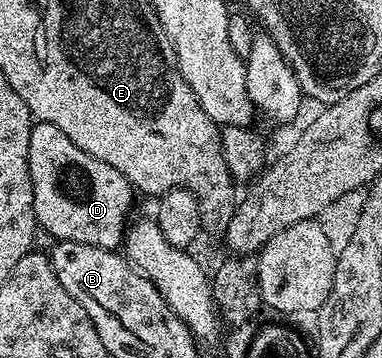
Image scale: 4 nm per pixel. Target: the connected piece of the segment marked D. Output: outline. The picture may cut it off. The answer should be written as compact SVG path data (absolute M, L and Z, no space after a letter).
M41 121L31 126L26 160L32 177L34 218L38 220L39 228L51 235L51 240L80 241L84 245L111 249L123 246L124 232L131 218L130 206L134 203L136 189L122 173L112 169L112 165L104 165L104 161L96 161L96 157L84 153L84 149L72 145L72 141L68 141L68 137L64 137L64 133L56 129L56 125Z

